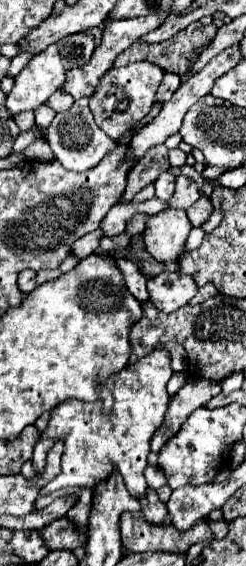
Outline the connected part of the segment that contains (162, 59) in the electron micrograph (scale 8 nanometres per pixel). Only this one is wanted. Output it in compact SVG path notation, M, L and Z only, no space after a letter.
M194 21L168 41L152 45L134 43L116 57L114 67L122 67L134 61L150 61L160 65L168 73L184 75L192 61L192 53L208 45L216 37L216 31L218 31L216 25L200 25L200 21Z

